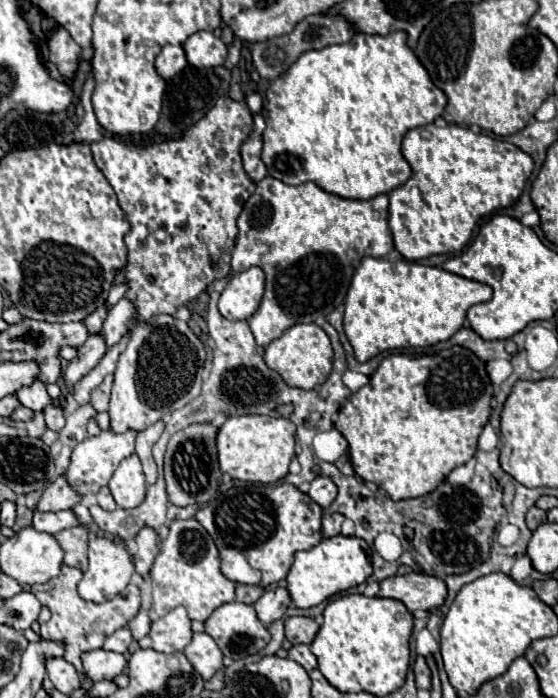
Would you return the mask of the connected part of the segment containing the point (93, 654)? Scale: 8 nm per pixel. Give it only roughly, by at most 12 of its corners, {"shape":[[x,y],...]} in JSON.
{"shape":[[103,649],[81,657],[89,681],[113,679],[127,661],[119,653]]}

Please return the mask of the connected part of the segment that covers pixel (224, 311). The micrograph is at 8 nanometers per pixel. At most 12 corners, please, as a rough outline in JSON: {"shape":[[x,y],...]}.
{"shape":[[251,267],[231,277],[219,313],[247,321],[261,303],[265,275]]}

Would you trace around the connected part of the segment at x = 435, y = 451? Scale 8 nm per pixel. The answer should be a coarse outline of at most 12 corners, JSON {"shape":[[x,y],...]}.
{"shape":[[385,357],[339,409],[355,475],[393,501],[477,451],[485,363]]}

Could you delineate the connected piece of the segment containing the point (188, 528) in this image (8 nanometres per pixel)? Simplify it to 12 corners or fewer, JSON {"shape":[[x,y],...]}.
{"shape":[[175,519],[153,561],[153,613],[205,621],[235,599],[197,519]]}

